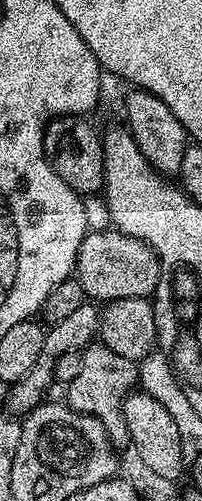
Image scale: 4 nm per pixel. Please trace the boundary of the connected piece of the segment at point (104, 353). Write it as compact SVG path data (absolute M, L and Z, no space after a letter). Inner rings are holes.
M94 342L80 353L79 375L67 386L67 403L76 412L94 416L107 430L114 449L121 450L129 444L129 431L123 414L123 402L138 383L138 365L115 354L105 344Z

